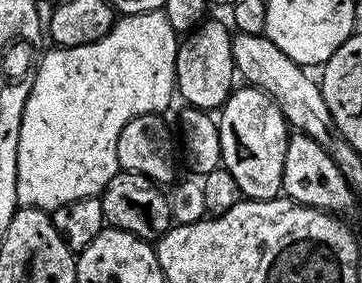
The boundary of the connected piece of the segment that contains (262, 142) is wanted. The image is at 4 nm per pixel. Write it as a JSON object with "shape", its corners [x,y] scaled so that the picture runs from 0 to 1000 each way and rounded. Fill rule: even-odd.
{"shape":[[[657,304],[633,325],[630,350],[605,382],[599,452],[605,456],[605,512],[610,516],[610,572],[624,604],[649,625],[649,654],[660,654],[669,693],[682,703],[760,703],[779,686],[776,643],[787,558],[798,523],[804,452],[787,431],[771,371],[738,329],[713,307]]]}

